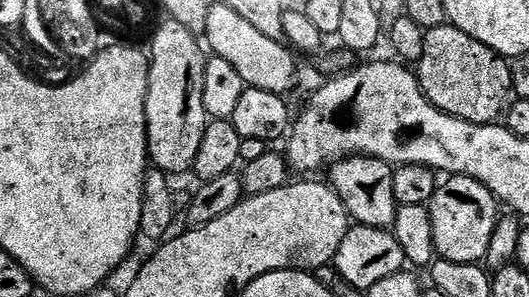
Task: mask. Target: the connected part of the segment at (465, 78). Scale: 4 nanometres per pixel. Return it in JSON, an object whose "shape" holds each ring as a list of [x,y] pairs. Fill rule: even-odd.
{"shape":[[[452,24],[425,30],[423,56],[416,63],[415,73],[421,84],[421,91],[427,96],[427,100],[431,100],[431,104],[435,104],[435,108],[459,120],[467,120],[473,126],[496,123],[513,94],[513,71],[510,63],[487,48],[487,44],[479,44],[479,40],[467,36],[467,32]]]}

